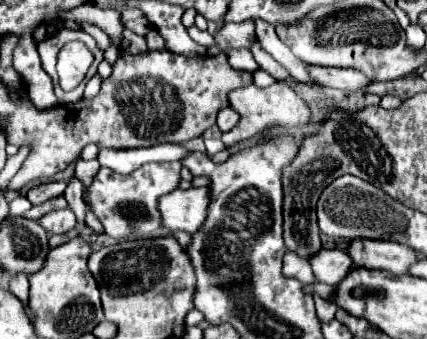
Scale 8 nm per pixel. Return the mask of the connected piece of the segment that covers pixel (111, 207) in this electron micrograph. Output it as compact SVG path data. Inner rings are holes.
M150 162L130 174L118 174L112 170L100 170L88 190L88 202L102 222L106 234L112 238L122 238L128 234L156 236L160 226L160 216L156 210L158 198L166 192L178 188L180 182L180 162Z

